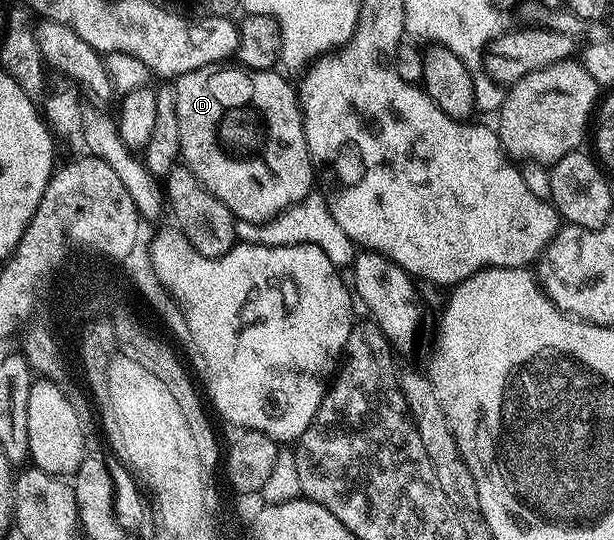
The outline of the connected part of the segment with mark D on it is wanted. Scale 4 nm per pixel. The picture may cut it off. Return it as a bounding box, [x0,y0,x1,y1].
[173,68,316,222]

